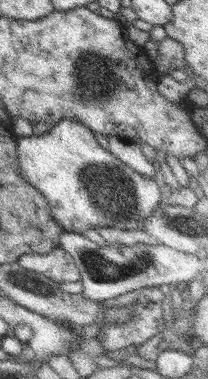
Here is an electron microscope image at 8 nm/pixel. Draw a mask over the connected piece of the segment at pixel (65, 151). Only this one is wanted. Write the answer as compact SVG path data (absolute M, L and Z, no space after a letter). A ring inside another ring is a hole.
M59 120L43 135L16 138L21 177L38 190L50 207L50 215L64 231L83 235L94 228L140 230L158 209L162 189L104 149L82 123Z

